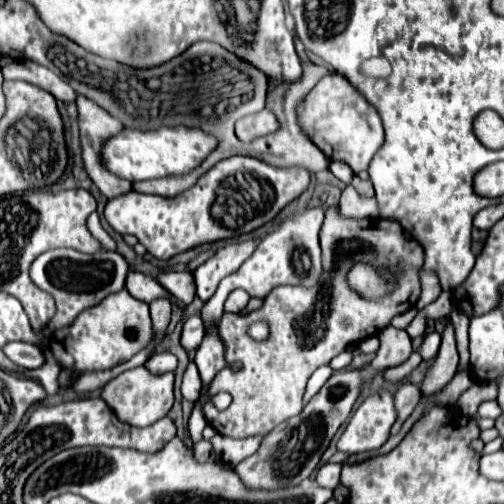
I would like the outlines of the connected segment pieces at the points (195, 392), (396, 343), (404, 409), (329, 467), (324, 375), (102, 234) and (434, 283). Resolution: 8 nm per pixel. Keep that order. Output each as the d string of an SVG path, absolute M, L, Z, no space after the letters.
M191 362L183 374L183 384L181 384L181 394L185 400L197 402L199 394L201 394L201 378L197 372L197 366Z
M387 326L383 332L379 332L379 340L381 346L373 362L365 370L355 370L355 372L363 372L363 380L369 380L377 370L403 364L411 354L411 338L405 330Z
M403 382L397 392L395 392L395 398L397 398L397 422L393 424L391 428L391 436L399 434L401 426L405 424L405 420L413 414L413 410L417 408L419 400L421 400L421 392L419 392L419 386L413 384L413 382Z
M327 463L323 468L317 470L317 482L323 488L335 488L339 484L339 474L341 474L343 463Z
M325 364L325 366L321 366L321 368L317 368L315 372L313 372L313 376L309 378L309 384L307 384L307 392L305 392L305 396L303 396L303 404L307 404L313 396L315 396L315 392L331 378L331 374L333 374L333 370Z
M93 212L87 219L87 228L89 232L105 246L105 250L117 250L117 244L115 240L101 228L100 217L97 212Z
M429 270L419 272L419 278L421 278L423 290L421 290L421 298L419 298L419 302L417 302L417 308L421 310L421 308L425 308L427 304L431 304L431 302L435 302L435 300L439 298L439 294L441 294L441 284L439 284L437 274L433 274L433 272L429 272Z

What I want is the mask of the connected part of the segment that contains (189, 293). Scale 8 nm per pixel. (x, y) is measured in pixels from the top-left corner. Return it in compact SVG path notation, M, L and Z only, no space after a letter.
M159 272L155 280L177 300L183 304L193 302L195 296L195 284L193 284L193 274L191 272Z

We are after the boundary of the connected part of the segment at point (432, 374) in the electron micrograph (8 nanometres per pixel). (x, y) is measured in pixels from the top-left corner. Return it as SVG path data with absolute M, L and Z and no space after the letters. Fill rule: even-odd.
M449 322L443 332L443 342L441 342L439 354L421 382L421 392L425 396L441 392L453 380L453 376L457 372L457 364L459 364L459 356L457 356L457 348L455 348L455 334L453 334L453 326Z

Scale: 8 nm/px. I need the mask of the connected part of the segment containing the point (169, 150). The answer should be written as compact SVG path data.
M161 126L157 130L123 128L119 134L105 140L101 148L101 164L115 176L129 182L141 182L165 176L185 176L193 172L197 166L201 166L203 160L217 146L219 138L207 134L201 128L189 128L189 126Z

